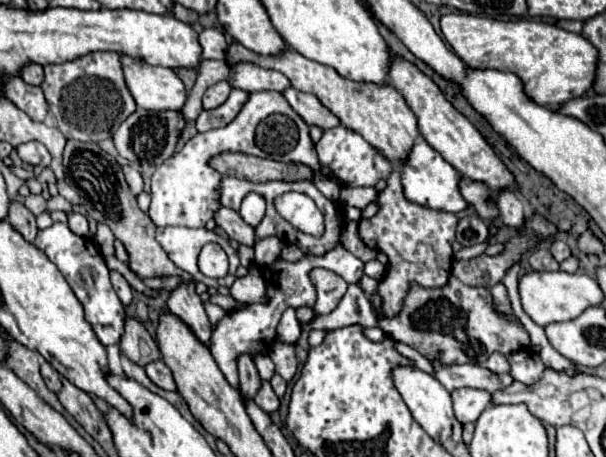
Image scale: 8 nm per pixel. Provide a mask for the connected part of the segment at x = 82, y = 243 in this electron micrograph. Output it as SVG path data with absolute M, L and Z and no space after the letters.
M53 223L51 227L43 229L37 233L35 247L39 247L63 273L67 279L69 287L85 307L85 319L93 327L97 339L103 345L113 345L119 343L119 335L123 335L123 319L125 319L125 309L111 287L109 281L109 269L101 257L101 251L97 247L91 247L87 239L75 235L67 223Z

